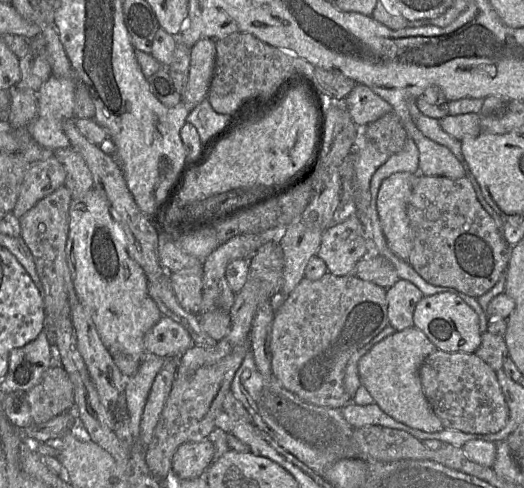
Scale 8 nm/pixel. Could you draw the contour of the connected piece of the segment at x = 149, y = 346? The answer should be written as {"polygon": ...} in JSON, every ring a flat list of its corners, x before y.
{"polygon":[[162,316,145,334,143,344,146,355,179,357,195,343,182,324]]}

